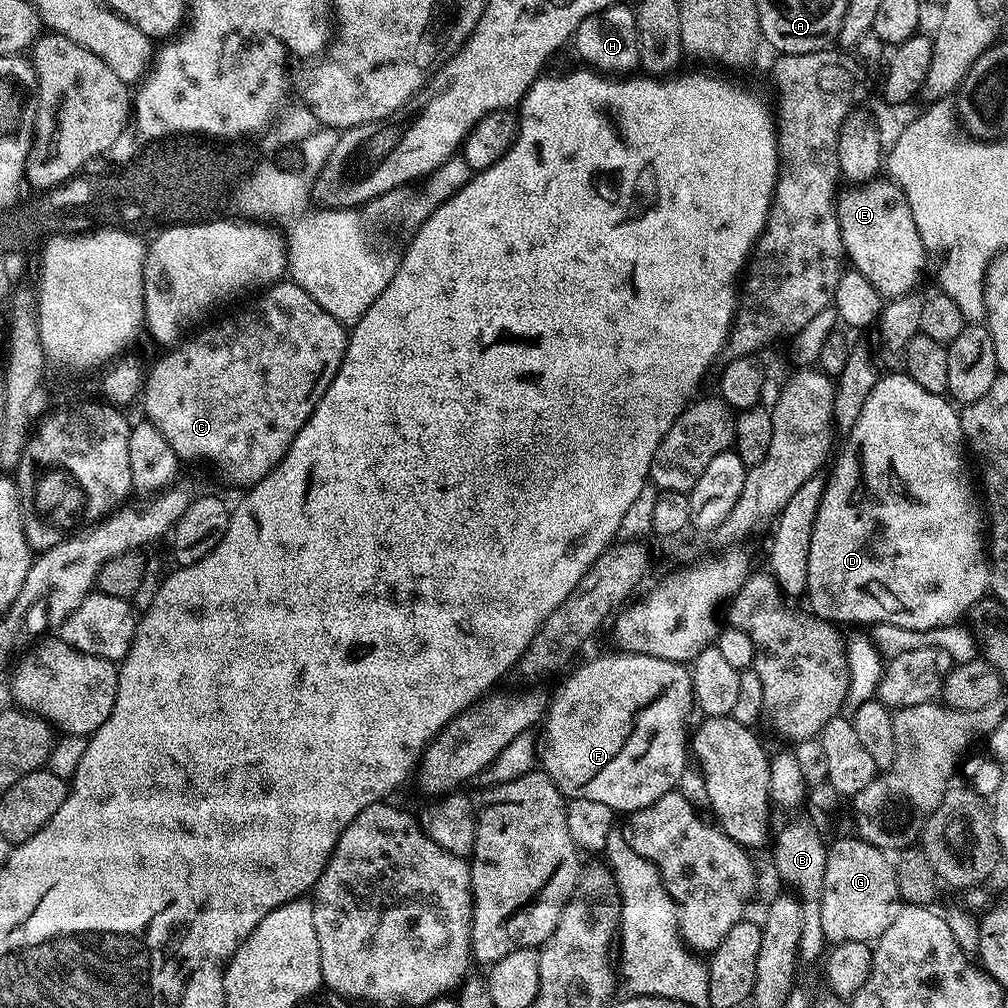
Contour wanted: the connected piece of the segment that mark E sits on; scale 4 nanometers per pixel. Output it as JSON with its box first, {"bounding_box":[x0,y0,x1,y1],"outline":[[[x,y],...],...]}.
{"bounding_box":[836,178,924,298],"outline":[[[873,178],[857,183],[855,186],[848,186],[844,192],[837,195],[836,217],[844,243],[844,254],[847,263],[853,269],[866,274],[866,279],[874,285],[885,298],[907,296],[913,291],[912,288],[920,280],[920,271],[924,268],[924,243],[918,234],[918,226],[914,226],[914,214],[910,214],[910,202],[906,202],[906,194],[896,185],[891,178]]]}

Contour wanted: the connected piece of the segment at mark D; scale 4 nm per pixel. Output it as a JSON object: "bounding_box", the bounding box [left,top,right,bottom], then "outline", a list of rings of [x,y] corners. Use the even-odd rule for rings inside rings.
{"bounding_box":[806,370,990,631],"outline":[[[897,370],[889,376],[887,373],[881,375],[874,390],[870,390],[866,406],[862,406],[862,414],[858,414],[858,422],[854,422],[847,436],[848,441],[845,442],[844,449],[836,460],[836,469],[833,470],[832,477],[830,475],[827,477],[822,502],[818,506],[818,514],[814,518],[810,534],[806,600],[812,603],[810,605],[812,615],[839,622],[841,625],[856,623],[873,626],[892,623],[894,626],[908,627],[916,631],[946,627],[967,617],[970,609],[985,599],[989,591],[990,556],[986,551],[986,516],[982,511],[977,489],[976,492],[972,489],[968,468],[964,465],[966,441],[964,431],[960,428],[960,414],[953,401],[938,394],[930,394],[930,390],[922,390],[922,386],[918,386],[918,382],[914,382],[914,378],[910,378],[903,371]]]}

